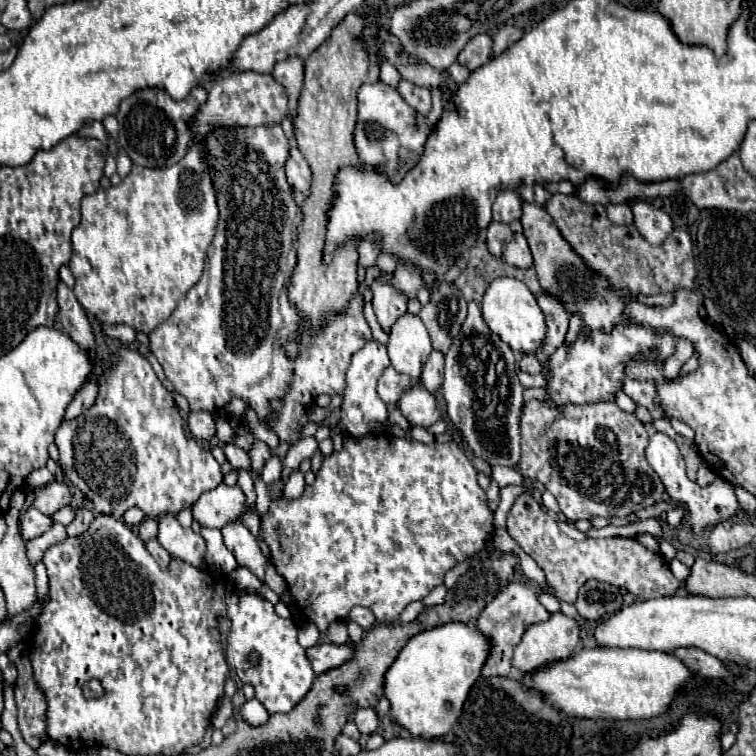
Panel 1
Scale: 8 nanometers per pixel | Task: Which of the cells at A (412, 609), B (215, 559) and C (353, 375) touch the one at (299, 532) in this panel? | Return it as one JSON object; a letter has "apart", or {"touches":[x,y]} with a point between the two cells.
{"A":{"touches":[405,607]},"B":"apart","C":{"touches":[356,437]}}

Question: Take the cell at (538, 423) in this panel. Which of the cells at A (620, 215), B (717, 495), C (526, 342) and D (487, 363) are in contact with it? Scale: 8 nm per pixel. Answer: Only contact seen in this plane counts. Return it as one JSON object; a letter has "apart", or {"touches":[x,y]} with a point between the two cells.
{"A":"apart","B":{"touches":[651,466]},"C":"apart","D":{"touches":[520,435]}}

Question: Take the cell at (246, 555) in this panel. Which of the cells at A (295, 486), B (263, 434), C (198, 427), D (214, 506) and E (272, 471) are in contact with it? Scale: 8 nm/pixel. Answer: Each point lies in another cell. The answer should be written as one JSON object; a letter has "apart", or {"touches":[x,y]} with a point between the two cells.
{"A":"apart","B":"apart","C":"apart","D":{"touches":[230,521]},"E":"apart"}

